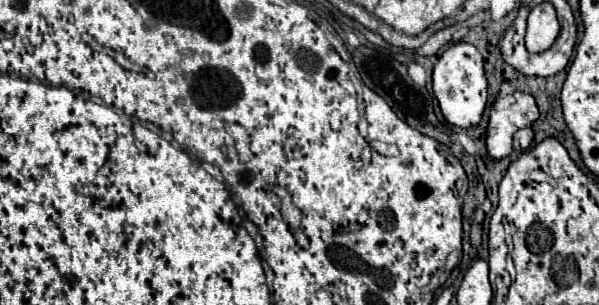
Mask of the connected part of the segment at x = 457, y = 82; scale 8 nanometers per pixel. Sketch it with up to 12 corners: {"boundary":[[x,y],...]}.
{"boundary":[[459,41],[433,69],[451,125],[473,127],[487,103],[483,57]]}

